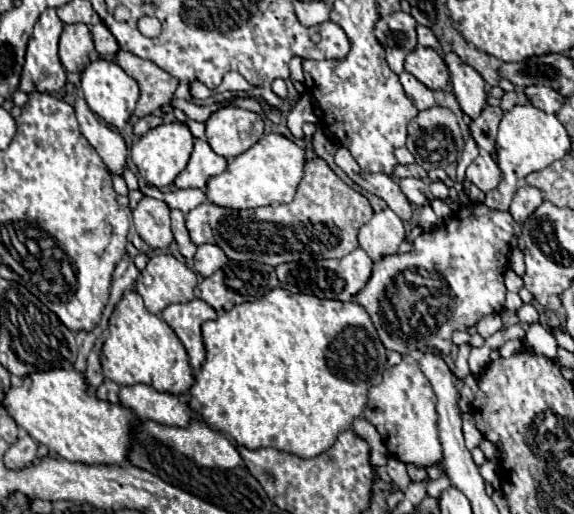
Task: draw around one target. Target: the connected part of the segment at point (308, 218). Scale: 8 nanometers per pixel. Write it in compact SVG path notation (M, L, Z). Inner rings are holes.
M313 158L305 162L303 180L297 188L293 202L283 206L263 206L255 210L229 210L205 202L193 208L187 214L187 230L191 240L199 244L215 244L219 246L231 260L255 260L269 266L279 266L281 262L307 262L307 260L321 260L321 258L343 258L351 250L357 248L357 230L373 216L373 208L369 200L347 186L321 158Z

